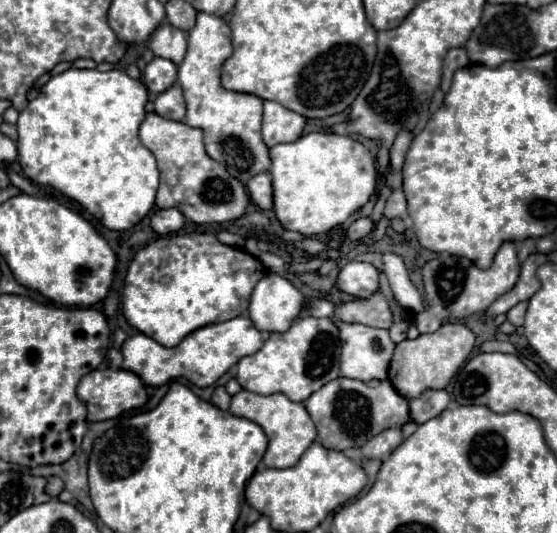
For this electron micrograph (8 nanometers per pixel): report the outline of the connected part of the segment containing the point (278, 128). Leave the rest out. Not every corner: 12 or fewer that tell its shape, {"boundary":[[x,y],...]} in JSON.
{"boundary":[[275,101],[263,103],[267,147],[301,137],[303,115]]}

